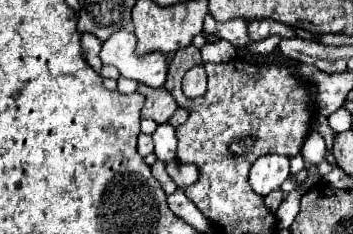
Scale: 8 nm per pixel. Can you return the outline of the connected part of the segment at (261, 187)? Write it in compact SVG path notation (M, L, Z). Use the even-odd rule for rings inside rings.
M266 154L252 164L250 186L260 196L266 196L270 190L280 188L280 184L290 174L290 158L278 154Z

